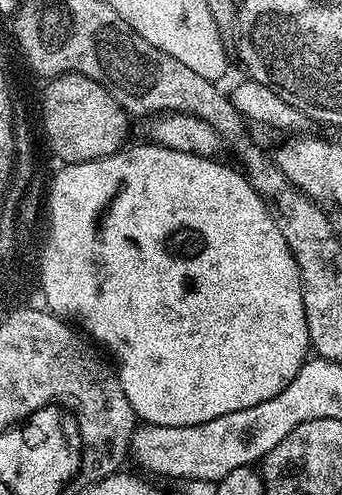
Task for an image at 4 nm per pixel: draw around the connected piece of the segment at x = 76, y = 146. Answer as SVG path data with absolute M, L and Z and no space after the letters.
M59 74L47 84L42 104L48 140L52 140L59 153L65 154L67 164L103 158L127 145L126 133L131 119L125 108L104 87L96 84L96 80L88 80L88 76Z

